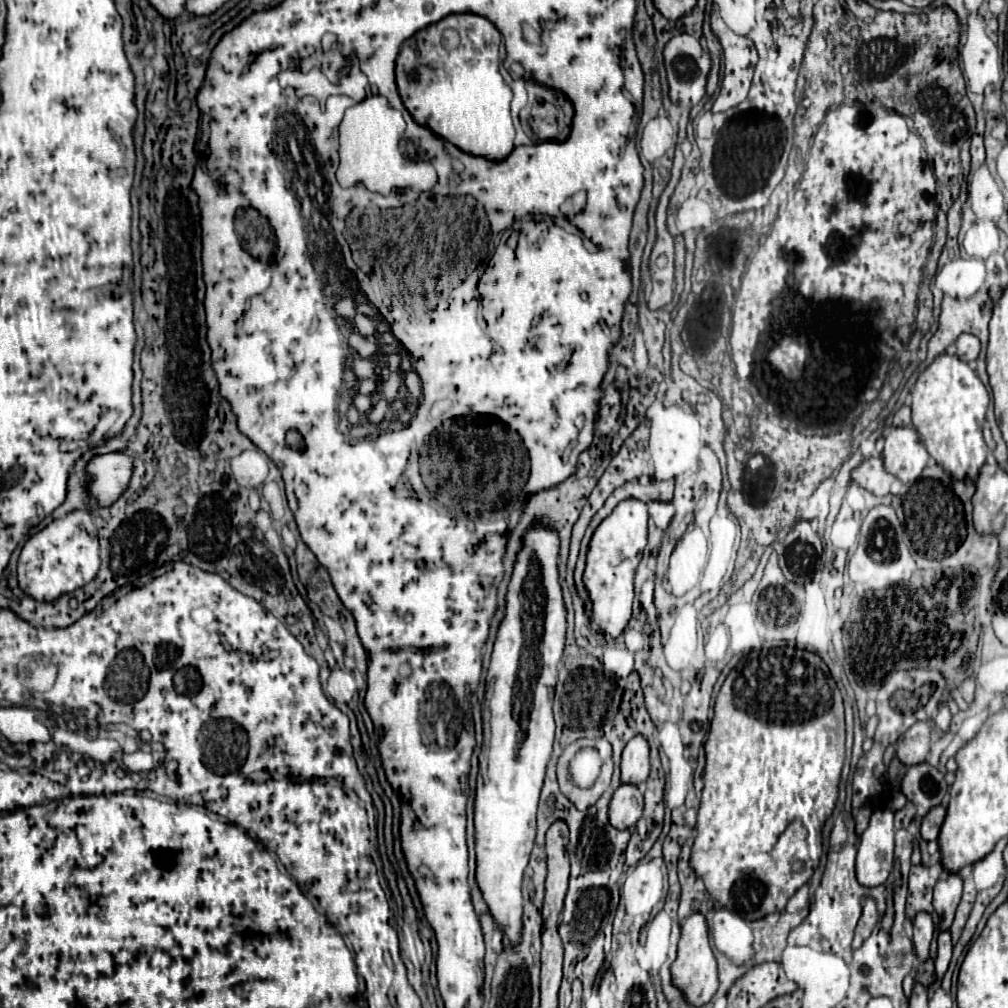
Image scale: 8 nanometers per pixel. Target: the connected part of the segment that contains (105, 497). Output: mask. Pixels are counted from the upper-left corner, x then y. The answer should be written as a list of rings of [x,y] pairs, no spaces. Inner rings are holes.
[[[107,453],[93,457],[87,471],[93,481],[87,487],[99,505],[111,505],[131,479],[131,457],[125,453]]]

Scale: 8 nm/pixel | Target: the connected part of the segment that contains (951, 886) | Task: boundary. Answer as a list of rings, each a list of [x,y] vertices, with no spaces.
[[[943,873],[935,885],[935,895],[933,895],[933,907],[941,917],[941,929],[949,929],[953,923],[955,909],[961,901],[961,891],[963,891],[963,881],[959,873]]]

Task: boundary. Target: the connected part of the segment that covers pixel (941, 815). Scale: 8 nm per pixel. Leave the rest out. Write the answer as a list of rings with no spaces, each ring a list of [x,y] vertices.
[[[933,807],[925,817],[923,817],[923,825],[921,825],[921,837],[925,841],[935,841],[939,837],[939,831],[941,831],[941,825],[945,821],[945,815],[947,815],[947,809],[945,807]]]

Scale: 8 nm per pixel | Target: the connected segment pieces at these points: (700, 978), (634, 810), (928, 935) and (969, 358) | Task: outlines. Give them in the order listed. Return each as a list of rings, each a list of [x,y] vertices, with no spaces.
[[[693,913],[691,917],[685,919],[685,923],[681,925],[681,939],[679,939],[679,951],[677,951],[677,959],[671,965],[671,973],[673,973],[673,983],[683,989],[687,1001],[691,1005],[705,1005],[711,1001],[711,997],[715,995],[719,981],[717,981],[717,961],[709,943],[709,923],[707,917],[703,913]]]
[[[621,785],[609,805],[609,823],[617,829],[635,827],[643,813],[643,793],[637,785]]]
[[[917,913],[913,919],[913,947],[921,961],[929,957],[929,945],[935,935],[935,925],[929,913]]]
[[[963,333],[963,335],[957,337],[955,345],[957,345],[957,357],[961,361],[973,363],[977,359],[977,355],[979,355],[979,339],[975,335]]]

